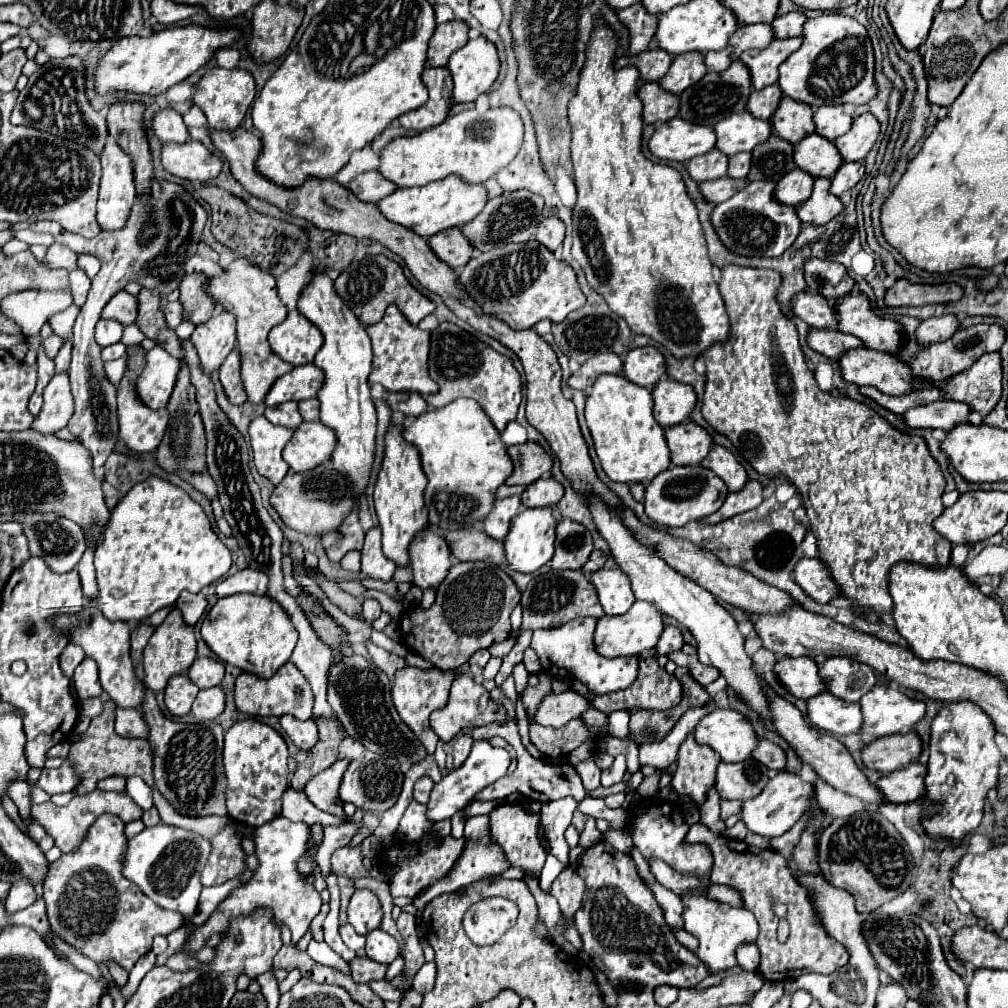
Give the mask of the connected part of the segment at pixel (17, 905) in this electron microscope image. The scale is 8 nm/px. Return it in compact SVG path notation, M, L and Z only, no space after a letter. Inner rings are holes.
M17 881L17 883L11 887L11 891L9 891L7 911L25 909L25 907L33 905L35 901L37 901L37 895L35 895L33 885L29 885L27 881Z

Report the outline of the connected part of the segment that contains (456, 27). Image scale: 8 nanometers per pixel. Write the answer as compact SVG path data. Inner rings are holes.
M449 21L449 23L437 25L435 35L431 37L431 43L429 43L427 65L445 67L449 63L451 53L469 41L467 31L469 31L469 27L463 21Z

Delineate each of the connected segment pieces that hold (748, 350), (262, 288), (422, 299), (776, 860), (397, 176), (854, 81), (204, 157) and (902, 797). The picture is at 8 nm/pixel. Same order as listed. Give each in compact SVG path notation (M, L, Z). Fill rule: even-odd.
M725 265L725 267L719 269L719 275L721 275L719 291L725 299L727 315L729 315L729 321L731 321L731 333L729 333L727 341L713 343L711 347L707 347L703 351L705 365L707 365L707 371L705 371L707 381L705 381L705 395L703 395L703 417L705 417L705 421L715 431L727 435L733 441L733 445L737 447L737 451L751 463L751 467L757 469L757 473L763 473L763 475L769 475L769 477L783 473L791 483L795 483L795 487L801 493L807 517L811 521L811 531L817 537L817 543L819 543L819 549L821 549L821 561L829 567L831 577L841 587L843 595L849 597L849 599L855 599L857 609L871 609L877 615L881 615L883 611L891 611L893 603L891 603L891 597L889 597L889 591L887 591L887 573L889 573L891 565L895 565L895 561L915 561L915 563L923 563L923 565L945 565L945 563L949 563L951 543L947 539L943 539L937 533L937 529L933 527L933 521L945 509L943 503L941 503L941 495L943 495L943 489L945 489L945 477L941 473L939 463L931 455L923 437L901 433L889 421L879 417L877 411L867 407L867 403L849 399L847 395L841 395L841 393L823 393L819 389L819 385L813 377L813 371L805 363L805 355L803 355L801 345L799 345L797 329L795 329L793 321L789 317L785 317L785 313L781 311L781 305L777 301L777 291L781 287L781 273L777 273L773 269Z
M235 259L221 277L213 277L209 281L209 293L215 301L221 301L221 305L231 311L237 317L237 341L239 341L239 353L241 353L241 379L247 391L247 399L253 405L263 405L267 393L271 391L271 385L289 373L293 369L291 363L281 361L269 347L267 335L269 331L285 321L287 307L277 295L275 279L255 267L253 263L245 259Z
M375 255L369 257L365 261L353 261L345 271L341 271L341 275L335 279L335 289L341 295L341 299L353 309L353 313L357 315L357 319L363 325L371 325L377 323L383 317L385 309L389 303L397 303L397 307L403 311L403 315L417 325L425 315L433 313L435 303L431 299L427 299L425 295L421 295L403 275L403 267L393 261L387 259L385 255Z
M701 823L691 825L687 839L691 843L707 843L711 847L713 859L715 859L713 871L711 871L711 883L719 883L719 885L737 889L743 897L745 909L755 915L759 925L757 945L759 945L761 955L757 971L760 971L767 981L787 982L796 979L803 973L811 973L811 971L829 975L847 963L847 959L849 959L847 949L839 941L835 941L821 925L815 923L815 911L811 909L813 905L811 905L805 889L797 883L797 879L789 871L787 859L783 855L779 855L777 851L771 851L771 849L749 847L745 841L715 835ZM775 901L787 903L787 923L791 927L791 935L785 943L779 943L779 939L777 939L779 917L771 909Z
M509 107L489 109L483 115L475 109L467 109L417 135L393 139L381 151L379 171L385 179L397 183L397 187L427 185L431 181L445 179L451 173L469 183L483 183L515 159L523 145L523 133L525 127L519 113Z
M827 13L809 19L803 29L803 45L779 67L777 85L787 97L811 107L869 103L877 95L877 83L873 45L865 27L843 13Z
M185 141L183 145L177 143L163 143L161 155L165 171L187 179L207 183L221 173L223 161L213 155L201 141Z
M911 763L877 781L877 787L887 795L889 803L909 803L925 795L927 765Z

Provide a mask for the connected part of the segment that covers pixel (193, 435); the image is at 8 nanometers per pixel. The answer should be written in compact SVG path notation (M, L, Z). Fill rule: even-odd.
M187 365L181 367L179 379L175 385L175 391L169 399L167 409L171 411L171 421L165 431L163 441L157 447L157 463L167 471L167 473L179 473L179 471L189 471L189 473L205 473L207 463L205 463L205 431L203 423L199 419L199 407L195 407L195 387L191 387L189 381L189 371Z

